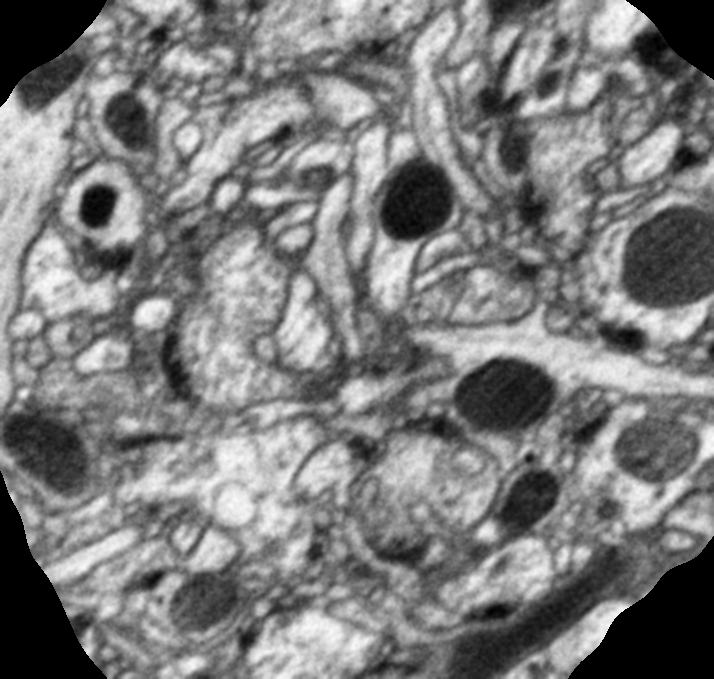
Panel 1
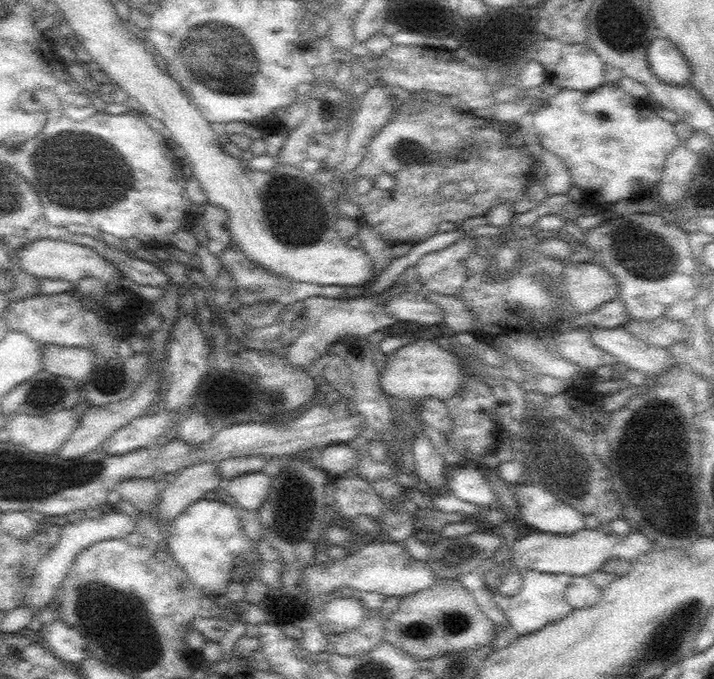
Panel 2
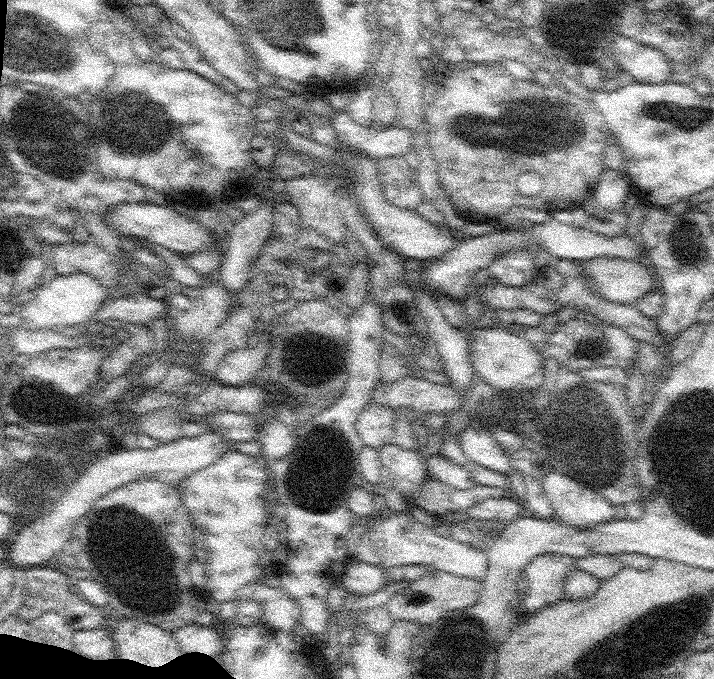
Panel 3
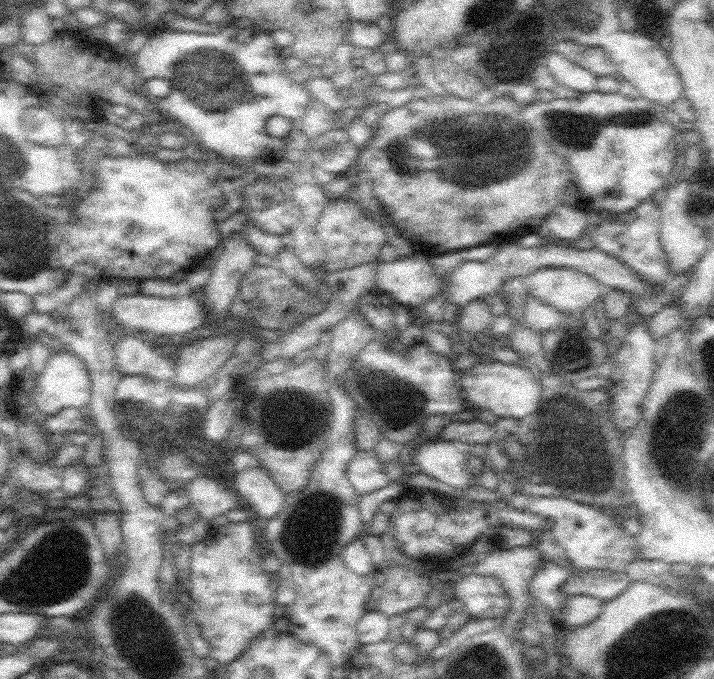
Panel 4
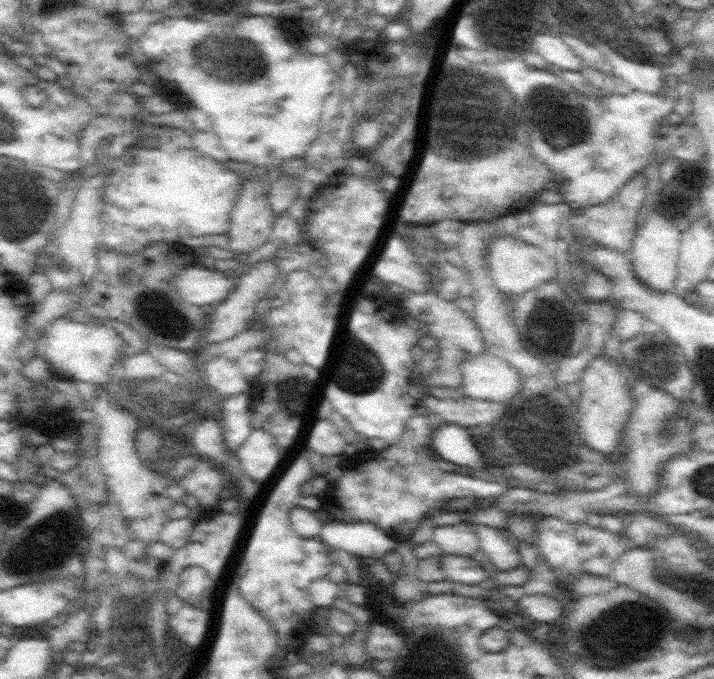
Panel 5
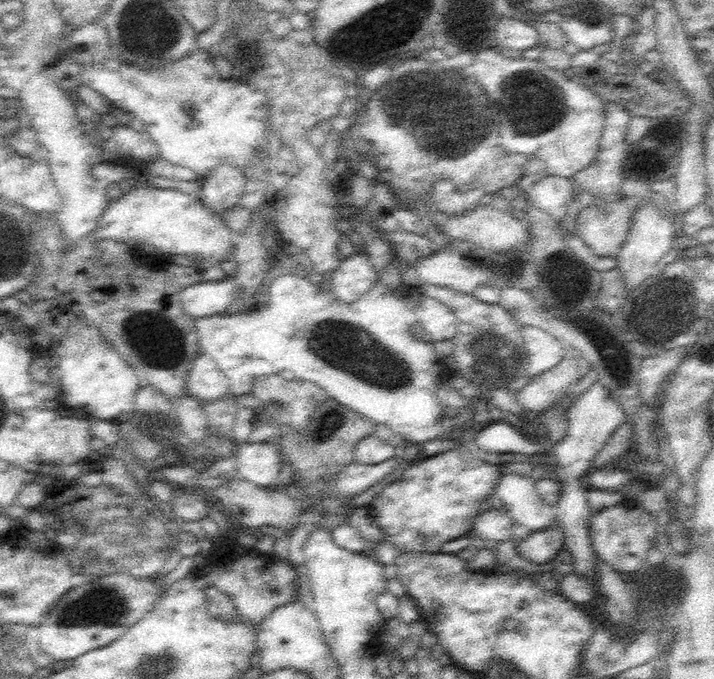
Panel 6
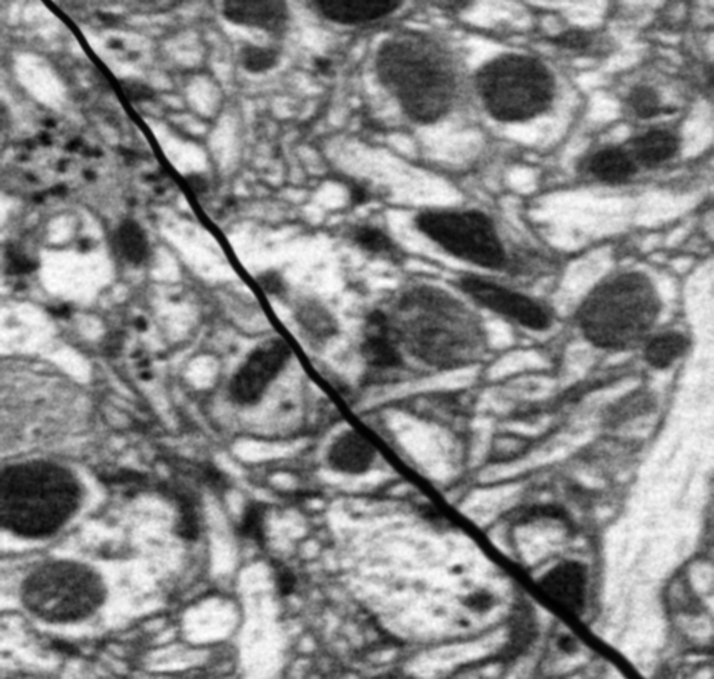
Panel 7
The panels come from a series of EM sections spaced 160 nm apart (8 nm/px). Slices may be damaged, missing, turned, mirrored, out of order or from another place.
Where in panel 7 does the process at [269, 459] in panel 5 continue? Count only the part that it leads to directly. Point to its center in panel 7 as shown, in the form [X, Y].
[201, 374]

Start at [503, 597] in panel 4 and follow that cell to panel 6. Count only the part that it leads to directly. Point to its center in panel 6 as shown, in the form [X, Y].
[539, 547]

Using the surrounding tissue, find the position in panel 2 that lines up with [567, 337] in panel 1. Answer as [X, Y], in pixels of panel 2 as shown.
[209, 201]

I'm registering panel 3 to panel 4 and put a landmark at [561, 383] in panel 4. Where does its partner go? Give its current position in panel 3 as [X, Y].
[585, 365]

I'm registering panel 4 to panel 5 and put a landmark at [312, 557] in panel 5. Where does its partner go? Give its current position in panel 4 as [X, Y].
[361, 592]

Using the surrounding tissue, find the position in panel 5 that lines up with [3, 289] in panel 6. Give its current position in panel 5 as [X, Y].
[16, 241]

